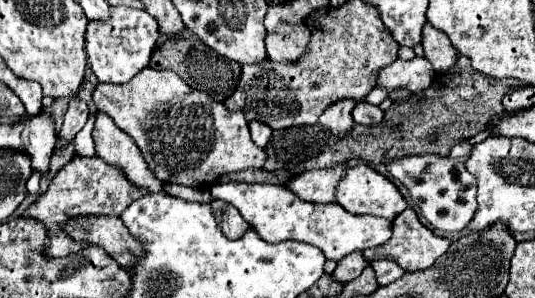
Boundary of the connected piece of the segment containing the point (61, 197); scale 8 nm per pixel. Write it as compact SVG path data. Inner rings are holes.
M96 157L94 159L72 159L50 181L48 191L44 195L40 195L40 199L36 199L22 215L40 219L50 229L50 235L54 235L54 225L56 225L58 231L56 231L56 237L50 239L48 257L66 257L70 253L76 253L76 251L88 247L86 241L74 241L66 235L64 225L66 225L68 219L82 217L82 215L112 215L112 217L118 217L118 215L122 215L122 211L132 201L136 201L142 195L146 195L146 191L134 187L122 175L122 171L112 169L112 165L106 165L102 159L96 159Z

